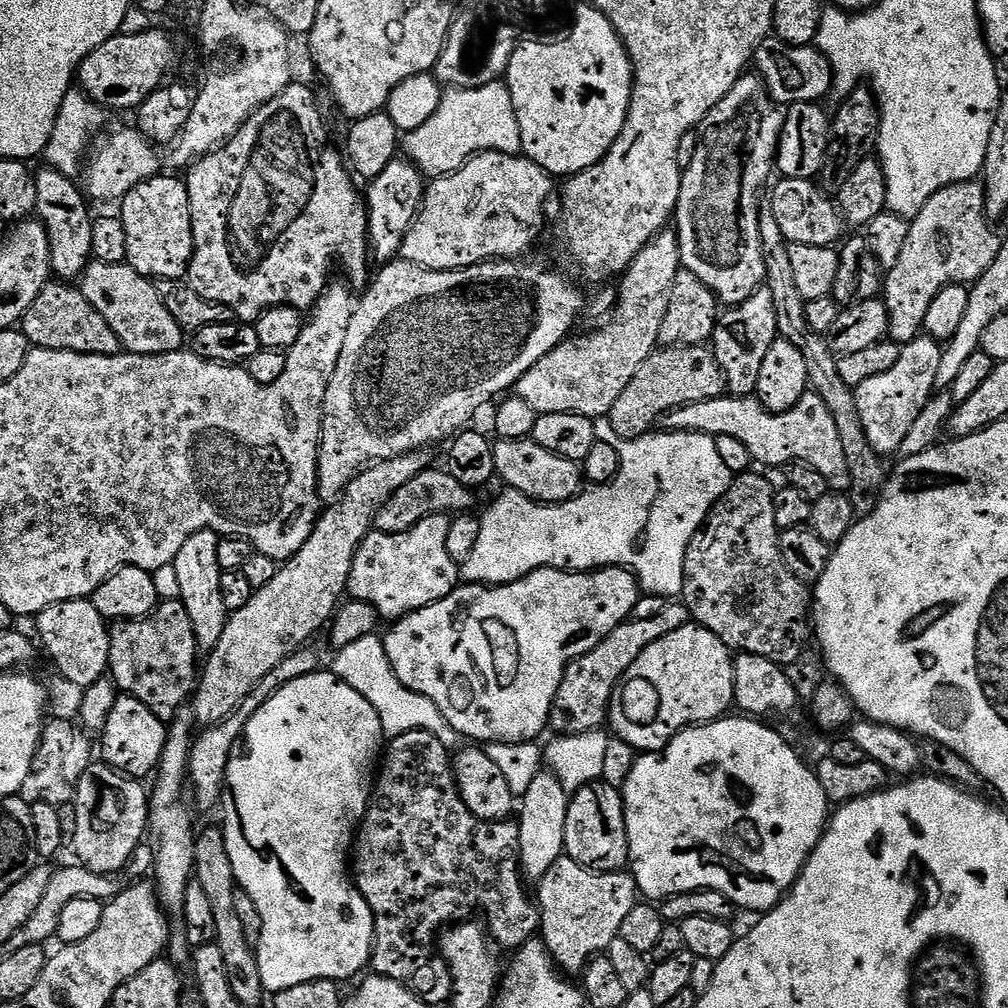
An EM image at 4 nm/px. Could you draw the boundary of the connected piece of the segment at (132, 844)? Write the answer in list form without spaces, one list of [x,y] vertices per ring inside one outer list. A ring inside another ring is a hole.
[[[93,762],[82,774],[82,778],[76,787],[76,825],[70,828],[70,844],[76,847],[76,856],[83,867],[97,872],[99,876],[110,876],[120,874],[127,869],[134,850],[145,839],[149,831],[148,809],[150,807],[150,796],[139,779],[124,775],[114,768],[109,768],[103,762]]]

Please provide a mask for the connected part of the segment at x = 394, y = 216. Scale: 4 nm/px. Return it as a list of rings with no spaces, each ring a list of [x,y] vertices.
[[[397,158],[390,162],[390,166],[386,166],[386,170],[382,170],[382,174],[378,174],[378,178],[374,178],[366,188],[366,203],[368,206],[368,238],[370,241],[371,251],[380,259],[380,262],[391,262],[400,255],[400,247],[406,238],[406,234],[410,230],[410,226],[414,222],[416,215],[420,213],[420,204],[424,200],[424,189],[426,187],[426,177],[411,160],[407,158]]]

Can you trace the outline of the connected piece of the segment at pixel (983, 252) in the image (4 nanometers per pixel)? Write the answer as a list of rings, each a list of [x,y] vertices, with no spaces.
[[[980,182],[951,184],[926,202],[917,216],[911,217],[906,246],[898,262],[887,269],[882,299],[888,311],[888,336],[903,346],[924,332],[926,310],[930,302],[951,284],[971,286],[976,283],[990,262],[998,258],[1001,233],[992,232],[993,225],[986,214],[984,186]]]

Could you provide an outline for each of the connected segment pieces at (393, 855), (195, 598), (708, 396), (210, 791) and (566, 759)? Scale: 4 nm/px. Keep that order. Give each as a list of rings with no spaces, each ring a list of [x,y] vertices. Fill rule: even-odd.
[[[407,732],[391,737],[374,781],[372,800],[350,853],[350,872],[356,889],[366,898],[376,919],[371,971],[403,984],[428,1006],[452,999],[452,971],[438,951],[438,937],[445,926],[481,908],[489,936],[501,949],[511,950],[519,950],[540,930],[540,909],[533,901],[531,904],[524,893],[519,823],[512,818],[480,820],[470,814],[456,789],[452,761],[450,749],[429,732]]]
[[[207,530],[186,538],[182,550],[176,555],[178,570],[178,586],[180,601],[186,606],[186,614],[190,614],[190,622],[194,626],[196,647],[201,653],[207,654],[214,646],[218,646],[218,638],[222,638],[222,630],[226,630],[229,613],[226,602],[222,602],[222,582],[218,566],[218,542],[221,537]]]
[[[703,344],[664,346],[642,362],[638,374],[630,378],[630,386],[618,394],[618,402],[614,402],[607,418],[618,438],[636,440],[639,436],[649,435],[667,412],[694,402],[713,400],[725,392],[724,375],[711,347]]]
[[[308,646],[300,648],[293,656],[286,658],[278,666],[274,666],[274,670],[270,670],[270,674],[266,674],[266,678],[262,678],[262,682],[258,682],[258,686],[254,686],[254,690],[250,690],[250,694],[246,694],[246,698],[242,698],[242,702],[228,717],[222,722],[205,727],[201,731],[204,733],[201,736],[199,733],[193,739],[192,754],[188,758],[188,770],[191,787],[196,787],[196,804],[202,811],[208,812],[215,804],[217,807],[221,803],[225,793],[224,779],[228,759],[233,750],[241,743],[244,727],[248,725],[250,718],[254,718],[254,714],[258,714],[260,707],[291,680],[296,680],[300,676],[309,676],[311,672],[321,671],[320,656],[316,652],[311,652],[310,649],[311,647]]]
[[[604,730],[594,732],[583,732],[582,734],[570,734],[569,736],[557,735],[556,740],[548,744],[548,749],[543,752],[539,748],[539,743],[529,744],[490,744],[487,745],[487,752],[490,759],[498,765],[498,770],[506,777],[506,782],[510,782],[510,790],[513,797],[522,798],[526,790],[538,778],[538,774],[545,767],[552,772],[562,782],[562,786],[568,793],[577,792],[582,786],[595,784],[601,779],[604,767],[608,764],[608,736]],[[544,760],[548,764],[544,764]]]

